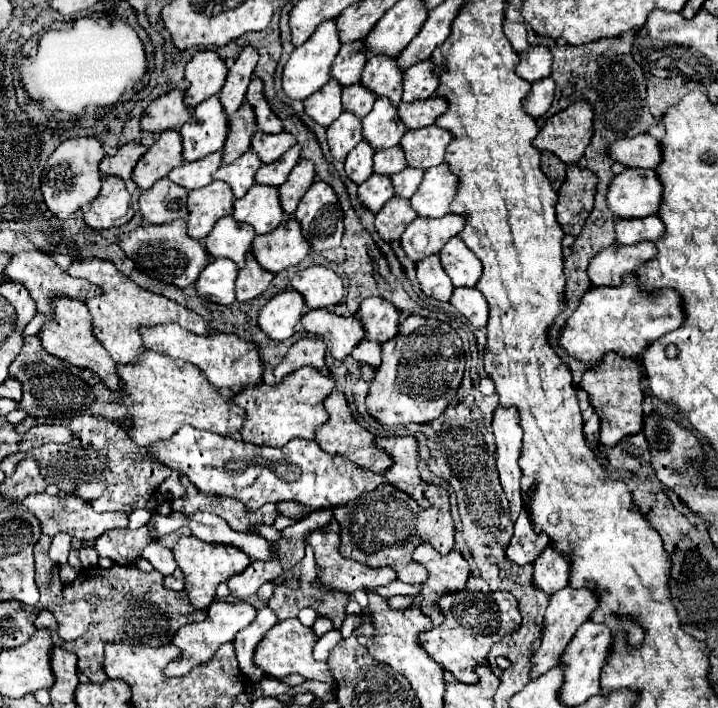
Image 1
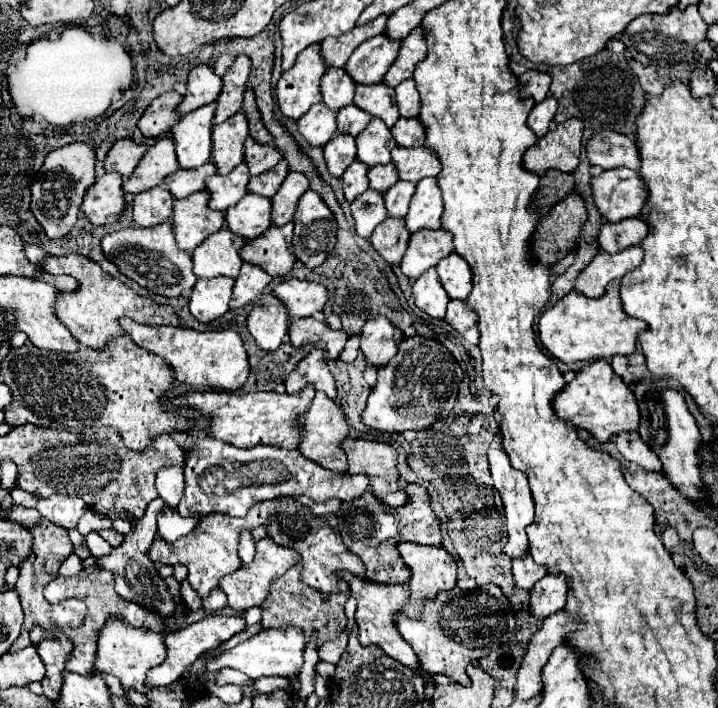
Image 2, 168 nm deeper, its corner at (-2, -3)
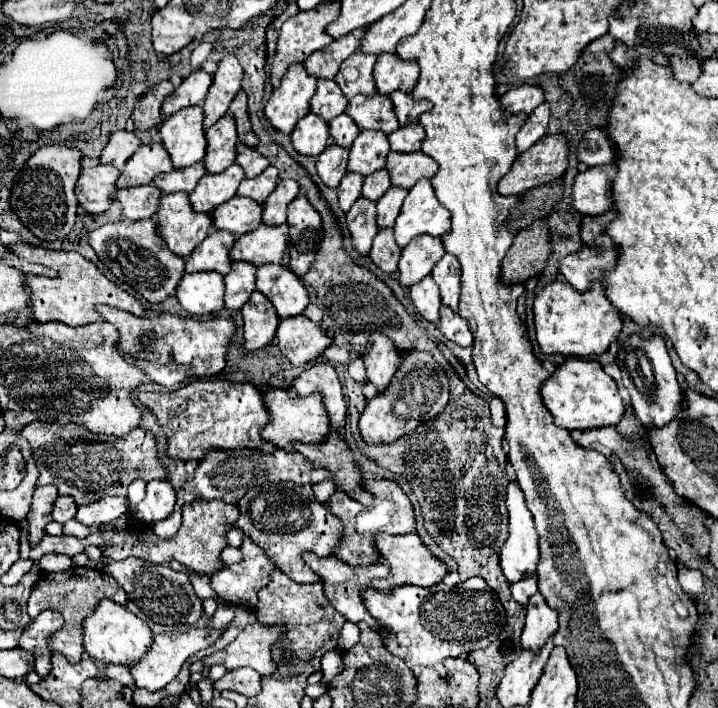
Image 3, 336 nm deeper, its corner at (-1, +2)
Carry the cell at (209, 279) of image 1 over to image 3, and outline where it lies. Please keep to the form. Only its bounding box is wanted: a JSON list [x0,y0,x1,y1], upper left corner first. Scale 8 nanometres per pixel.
[177,273,225,315]

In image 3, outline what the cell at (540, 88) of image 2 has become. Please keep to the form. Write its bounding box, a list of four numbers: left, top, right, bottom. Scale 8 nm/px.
[501,83,545,113]

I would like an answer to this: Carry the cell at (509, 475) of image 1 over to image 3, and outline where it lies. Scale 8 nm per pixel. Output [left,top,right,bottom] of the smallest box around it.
[501,483,539,583]

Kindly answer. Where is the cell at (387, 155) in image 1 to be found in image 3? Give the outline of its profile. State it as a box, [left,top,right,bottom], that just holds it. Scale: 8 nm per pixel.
[363,169,391,201]

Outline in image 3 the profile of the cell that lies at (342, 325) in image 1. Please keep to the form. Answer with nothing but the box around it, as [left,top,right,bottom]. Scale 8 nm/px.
[275,315,333,367]

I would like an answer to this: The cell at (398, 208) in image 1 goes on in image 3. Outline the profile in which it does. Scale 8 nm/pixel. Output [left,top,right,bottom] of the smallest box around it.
[369,229,401,273]

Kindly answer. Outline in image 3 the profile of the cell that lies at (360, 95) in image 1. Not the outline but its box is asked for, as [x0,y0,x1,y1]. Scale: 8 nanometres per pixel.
[329,113,361,147]

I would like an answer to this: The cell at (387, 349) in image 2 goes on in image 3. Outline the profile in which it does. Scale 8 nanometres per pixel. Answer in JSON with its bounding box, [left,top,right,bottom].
[363,331,401,391]

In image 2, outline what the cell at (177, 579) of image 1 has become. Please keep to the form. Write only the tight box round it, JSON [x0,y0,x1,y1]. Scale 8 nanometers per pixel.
[180,579,202,611]

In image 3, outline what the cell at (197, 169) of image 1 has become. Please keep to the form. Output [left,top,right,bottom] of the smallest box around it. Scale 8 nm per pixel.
[153,163,205,193]

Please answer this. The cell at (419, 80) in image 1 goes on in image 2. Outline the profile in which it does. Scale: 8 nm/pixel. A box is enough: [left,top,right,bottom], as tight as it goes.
[394,80,420,118]

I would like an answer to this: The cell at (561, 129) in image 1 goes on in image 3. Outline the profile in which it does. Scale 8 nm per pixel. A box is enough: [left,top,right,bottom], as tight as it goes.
[499,135,569,195]

